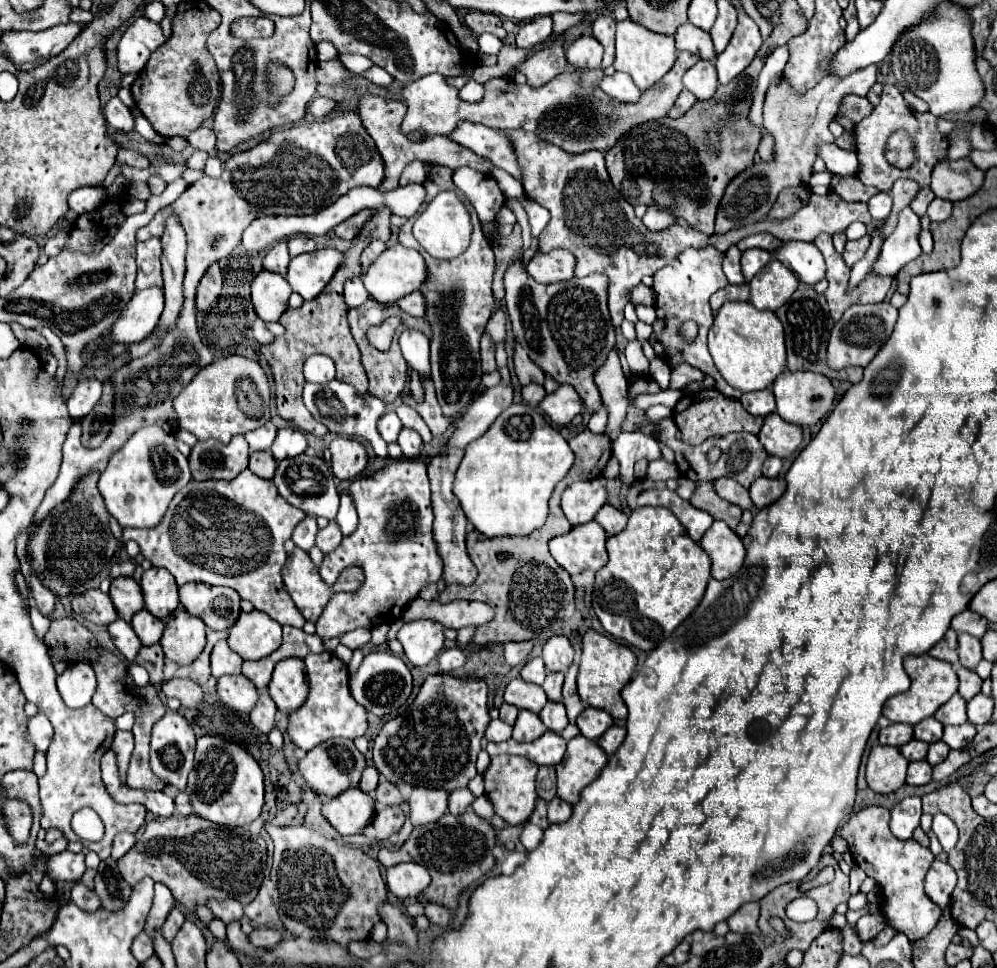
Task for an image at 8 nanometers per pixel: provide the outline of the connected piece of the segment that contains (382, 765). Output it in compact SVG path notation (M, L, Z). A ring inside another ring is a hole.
M429 675L409 711L389 719L379 731L373 745L373 761L377 771L391 783L405 781L445 791L465 787L477 775L475 759L489 721L483 679L463 681L451 675Z

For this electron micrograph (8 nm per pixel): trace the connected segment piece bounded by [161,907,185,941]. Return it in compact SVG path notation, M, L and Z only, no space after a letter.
M173 907L171 913L167 915L163 927L161 927L161 929L163 929L163 937L165 937L167 941L171 941L171 937L175 937L175 933L181 929L183 921L185 921L185 915L183 915L177 907Z

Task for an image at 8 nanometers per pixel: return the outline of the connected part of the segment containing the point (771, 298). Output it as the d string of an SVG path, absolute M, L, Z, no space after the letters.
M771 259L751 281L751 303L757 309L777 311L795 293L799 279L777 259Z

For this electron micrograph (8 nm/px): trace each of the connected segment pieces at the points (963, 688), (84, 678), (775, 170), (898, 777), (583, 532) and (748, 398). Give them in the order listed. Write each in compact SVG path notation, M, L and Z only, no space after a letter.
M959 667L957 669L957 677L959 677L959 693L965 701L973 699L979 691L981 691L981 677L971 671L971 669L965 669L965 667Z
M75 663L57 677L57 689L59 693L63 693L61 697L71 709L87 705L95 693L95 685L95 673L89 663Z
M877 67L871 69L861 69L859 73L853 73L851 77L845 77L843 81L831 81L825 77L821 83L817 83L815 89L807 93L797 93L791 89L787 83L785 75L777 75L765 97L765 107L763 107L763 127L773 135L775 145L773 145L773 159L771 161L759 161L751 169L741 171L735 175L719 203L717 209L717 221L715 221L715 233L723 235L731 229L751 225L763 217L767 217L769 209L775 205L777 195L785 187L797 187L797 185L807 185L809 177L813 173L813 161L817 159L815 145L819 141L833 143L835 137L829 133L829 123L835 119L835 113L841 107L843 97L847 95L859 95L865 97L869 87L877 81Z
M875 745L867 761L867 785L875 793L897 791L905 783L907 759L897 747Z
M595 521L573 527L569 533L553 537L549 541L549 553L553 559L569 573L577 575L581 571L599 571L607 563L603 527Z
M763 389L763 391L749 391L743 393L743 397L739 399L741 405L747 409L747 413L751 415L771 415L775 413L775 397L771 393L771 389Z

